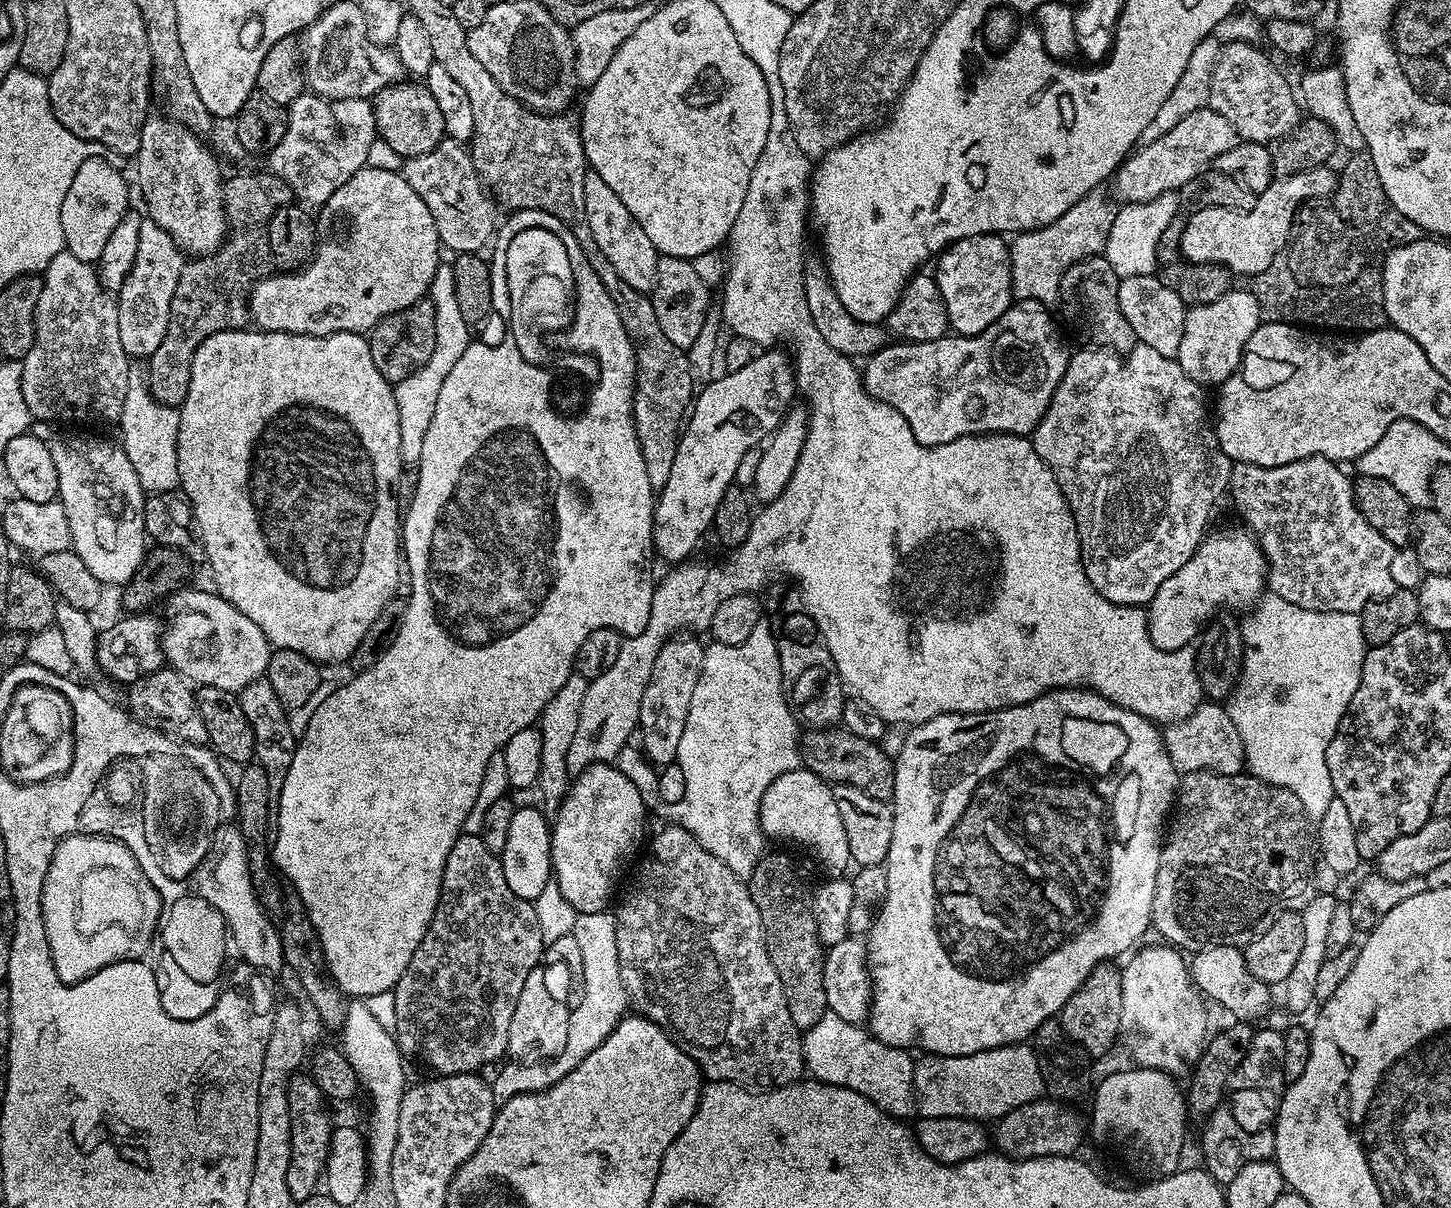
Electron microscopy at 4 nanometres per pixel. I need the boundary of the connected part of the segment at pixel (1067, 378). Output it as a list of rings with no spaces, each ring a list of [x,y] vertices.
[[[1137,343],[1131,352],[1123,356],[1110,352],[1106,348],[1081,347],[1081,352],[1073,351],[1068,357],[1066,374],[1062,374],[1062,382],[1058,382],[1058,390],[1054,390],[1054,398],[1050,398],[1050,406],[1046,414],[1038,422],[1038,426],[1030,434],[1030,439],[1038,458],[1050,466],[1058,486],[1068,503],[1068,509],[1076,523],[1076,539],[1078,541],[1078,555],[1086,570],[1086,578],[1106,598],[1115,604],[1135,604],[1146,606],[1158,594],[1158,586],[1179,570],[1186,566],[1190,558],[1196,553],[1196,548],[1206,535],[1209,527],[1208,518],[1212,514],[1212,507],[1220,495],[1228,492],[1228,483],[1232,473],[1233,461],[1222,450],[1222,446],[1216,437],[1216,429],[1213,421],[1208,421],[1210,408],[1204,405],[1205,389],[1196,384],[1182,370],[1182,366],[1171,356],[1158,354],[1158,350],[1150,350],[1150,346]]]

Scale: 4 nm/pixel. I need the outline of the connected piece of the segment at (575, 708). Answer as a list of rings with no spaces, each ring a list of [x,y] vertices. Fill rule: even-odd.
[[[573,672],[562,684],[561,690],[550,698],[550,702],[543,708],[543,714],[537,723],[542,738],[541,763],[539,766],[539,778],[537,789],[540,788],[542,802],[540,802],[545,815],[555,815],[568,792],[568,786],[572,780],[572,774],[566,766],[566,755],[569,754],[570,745],[574,740],[575,731],[578,730],[578,720],[581,718],[582,700],[586,696],[588,680],[584,676]]]

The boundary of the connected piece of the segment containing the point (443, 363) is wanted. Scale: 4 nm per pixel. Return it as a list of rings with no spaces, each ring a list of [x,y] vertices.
[[[442,262],[434,274],[434,282],[430,289],[430,299],[434,302],[434,354],[426,361],[426,366],[414,370],[410,378],[402,378],[392,389],[394,402],[398,404],[398,446],[400,447],[400,459],[404,464],[419,464],[422,458],[422,441],[426,439],[426,429],[430,427],[430,421],[434,418],[434,405],[438,402],[438,390],[442,390],[442,382],[446,382],[446,374],[450,374],[451,368],[456,365],[458,358],[466,354],[466,346],[470,343],[470,326],[458,307],[458,294],[454,294],[454,270],[451,263]]]

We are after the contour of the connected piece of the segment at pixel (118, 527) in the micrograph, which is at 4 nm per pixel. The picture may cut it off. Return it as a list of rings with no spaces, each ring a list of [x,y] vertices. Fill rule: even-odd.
[[[68,436],[65,440],[52,440],[50,447],[54,458],[54,470],[58,470],[58,499],[70,522],[71,551],[76,552],[78,558],[82,558],[82,562],[86,562],[90,574],[94,574],[94,578],[98,578],[101,584],[123,586],[138,570],[146,553],[146,493],[138,482],[138,474],[134,474],[134,466],[130,466],[130,458],[126,458],[123,447],[115,439],[112,440],[103,440],[100,436]]]

